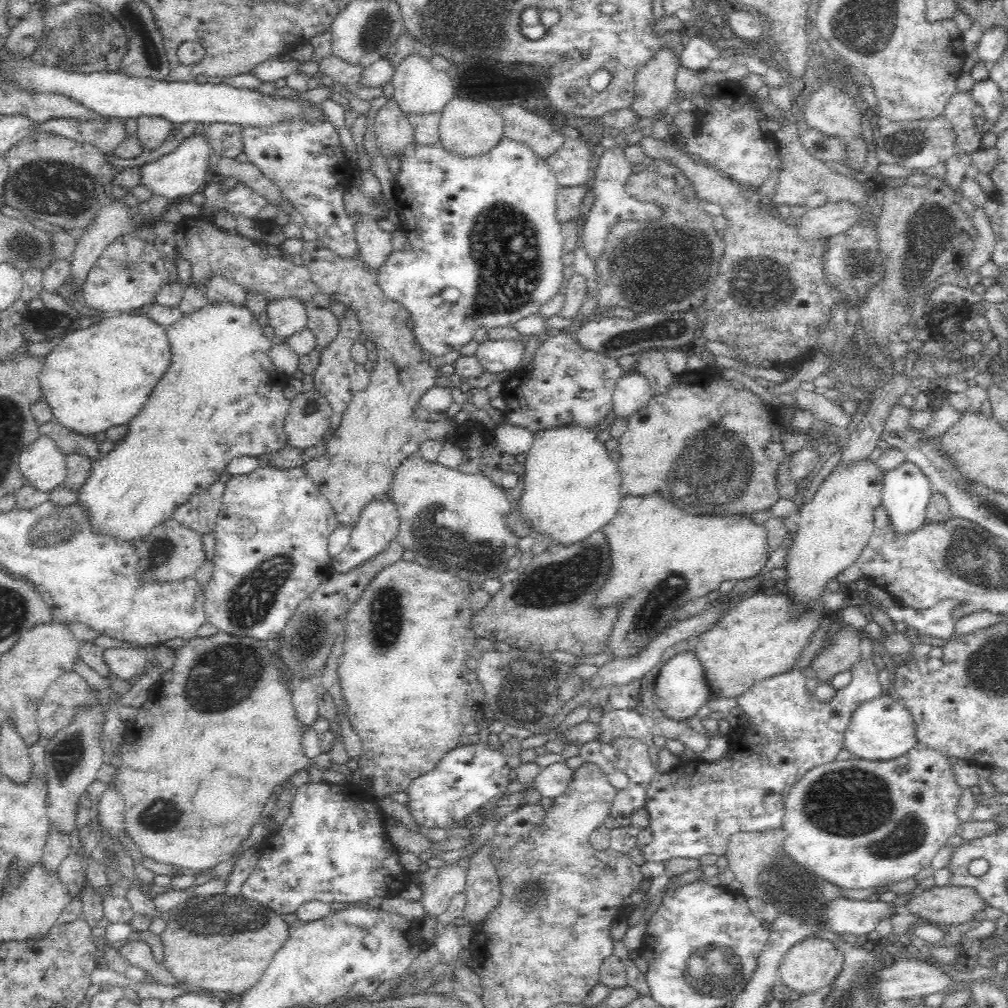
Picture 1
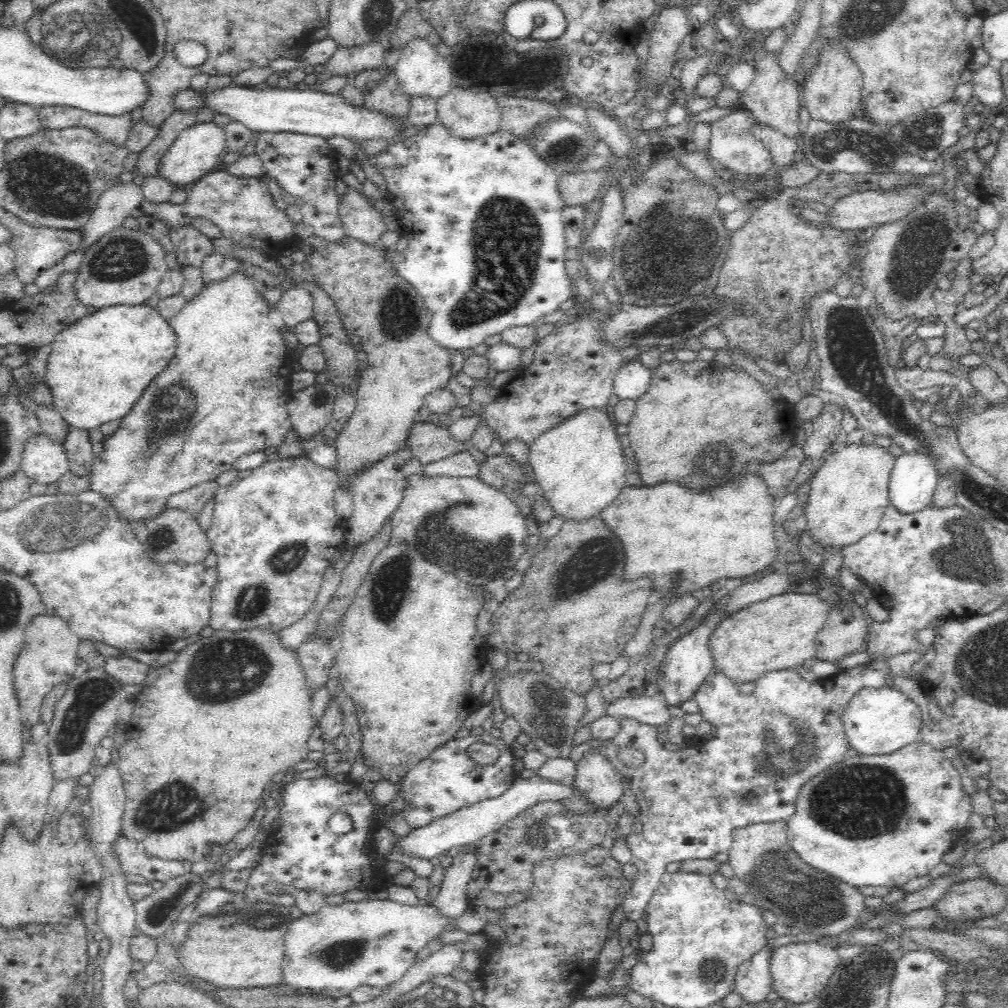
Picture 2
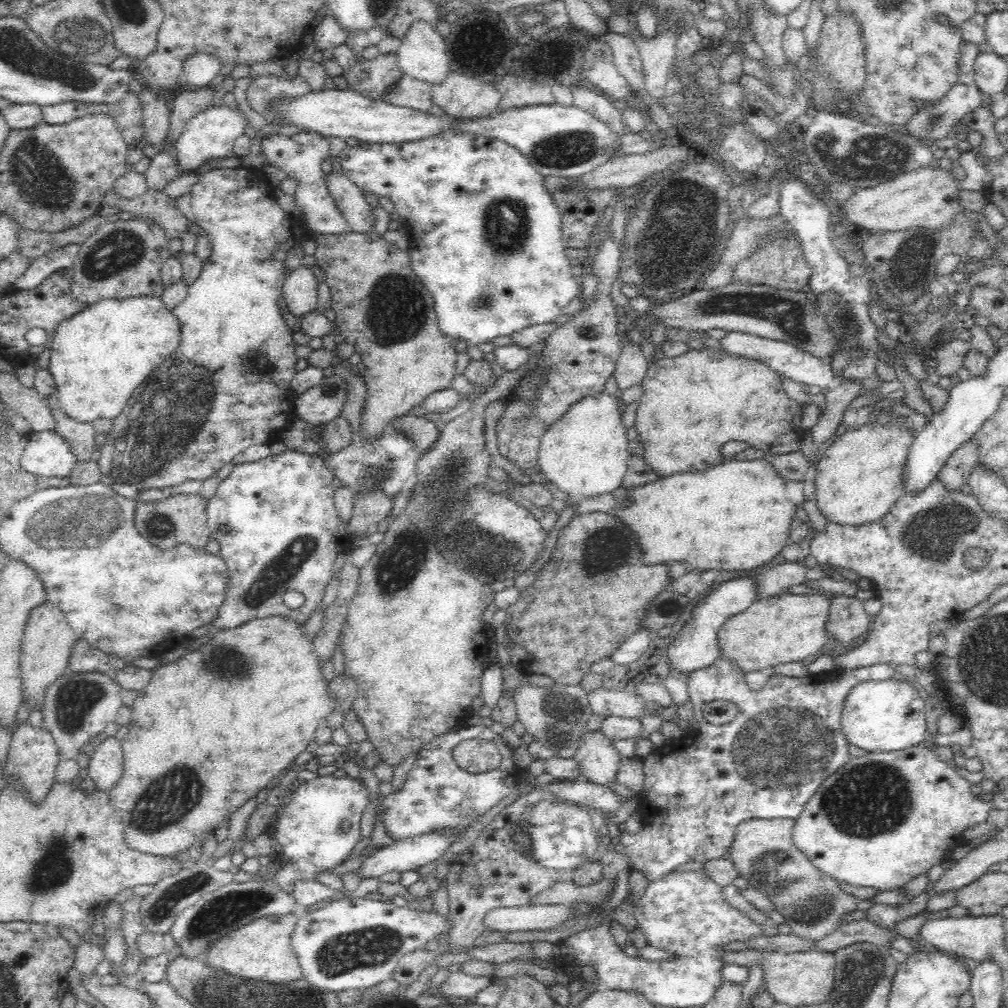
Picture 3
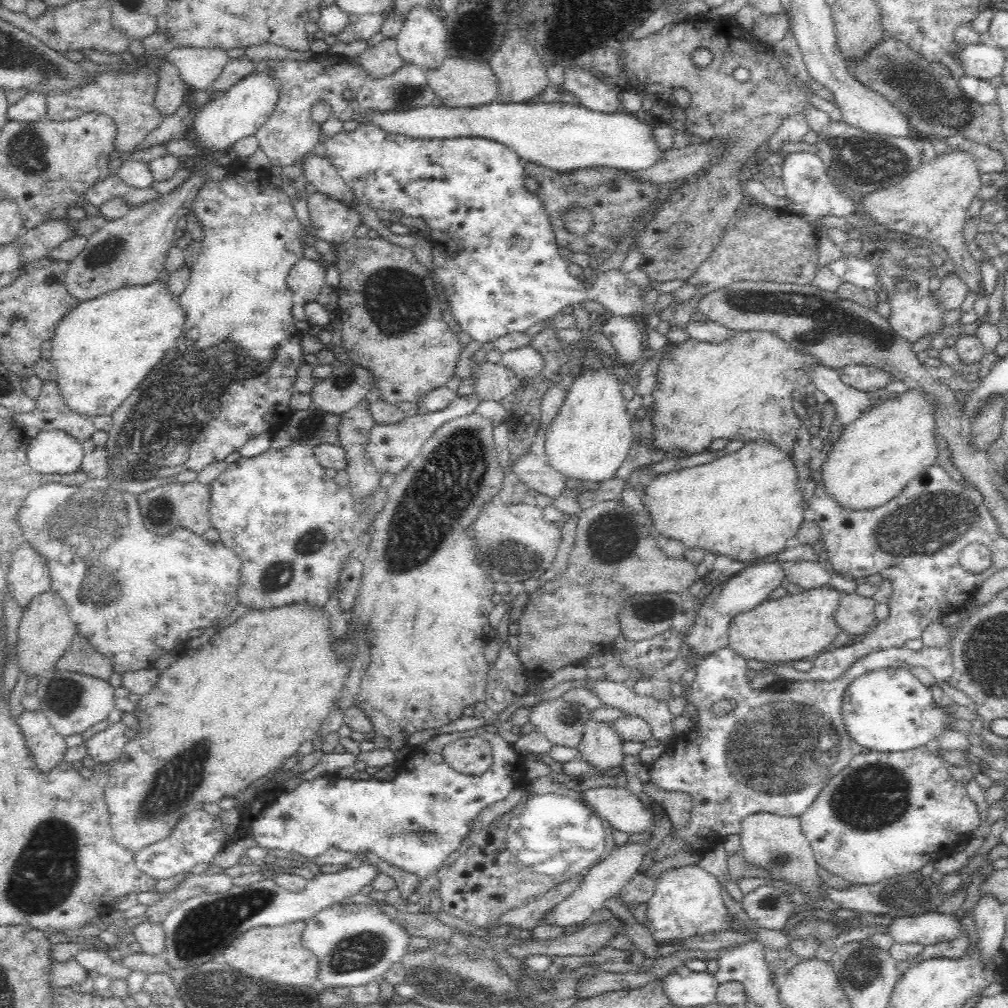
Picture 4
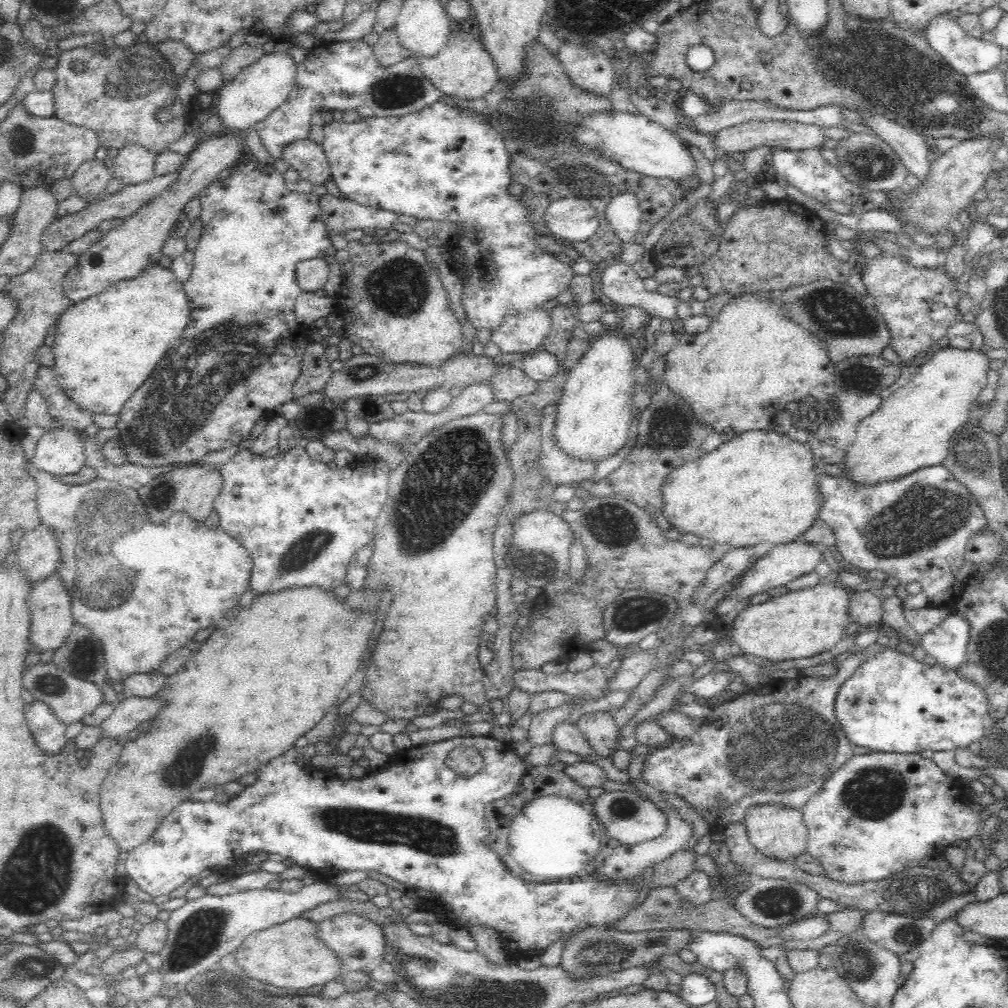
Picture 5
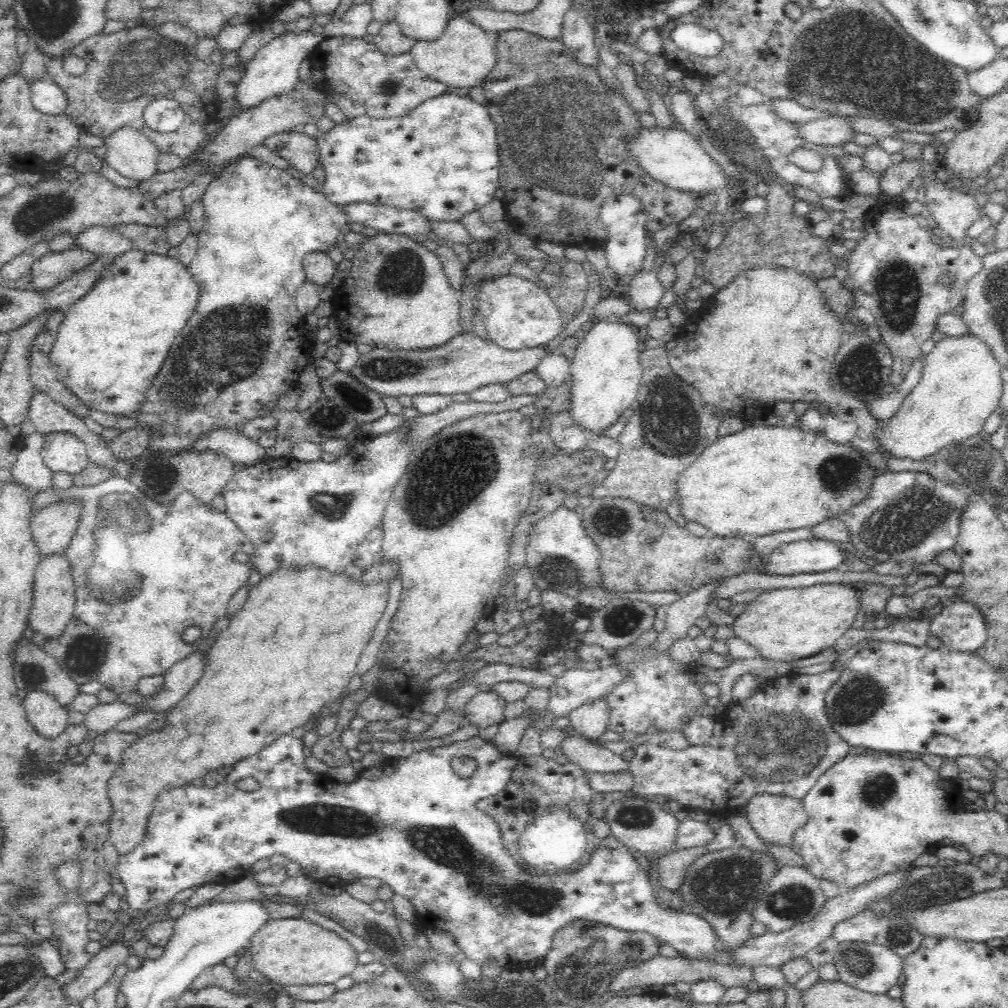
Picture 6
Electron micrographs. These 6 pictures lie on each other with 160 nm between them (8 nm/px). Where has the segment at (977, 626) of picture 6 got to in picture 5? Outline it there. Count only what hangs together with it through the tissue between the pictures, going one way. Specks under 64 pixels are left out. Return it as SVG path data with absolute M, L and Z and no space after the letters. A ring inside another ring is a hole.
M957 605L952 606L948 616L924 632L918 642L925 648L926 654L936 658L936 663L946 669L958 669L964 662L966 648L969 641L969 624L958 613Z

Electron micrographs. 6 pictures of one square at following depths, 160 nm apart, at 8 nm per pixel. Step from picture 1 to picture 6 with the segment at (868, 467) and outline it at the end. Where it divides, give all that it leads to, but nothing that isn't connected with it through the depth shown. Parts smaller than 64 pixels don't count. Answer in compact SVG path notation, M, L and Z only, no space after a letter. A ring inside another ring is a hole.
M968 332L963 336L945 337L935 342L932 351L923 357L923 375L895 412L884 432L876 432L888 456L924 460L936 450L976 437L984 422L998 408L1002 395L1003 366L991 353L990 347Z

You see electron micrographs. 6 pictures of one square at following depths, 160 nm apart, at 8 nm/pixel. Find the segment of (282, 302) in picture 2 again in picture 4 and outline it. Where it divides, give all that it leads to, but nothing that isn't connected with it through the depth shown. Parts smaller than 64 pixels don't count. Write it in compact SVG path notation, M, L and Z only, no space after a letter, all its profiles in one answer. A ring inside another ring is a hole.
M305 257L300 259L288 273L286 282L288 288L292 291L294 298L300 298L304 302L314 302L320 294L320 289L326 285L325 275L328 267L326 263L320 263L316 260L306 259Z

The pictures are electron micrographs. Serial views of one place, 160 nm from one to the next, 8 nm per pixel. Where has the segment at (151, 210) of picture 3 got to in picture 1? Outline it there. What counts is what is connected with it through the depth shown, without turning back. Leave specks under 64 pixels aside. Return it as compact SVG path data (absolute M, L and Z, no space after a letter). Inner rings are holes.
M202 215L186 217L177 223L176 251L191 266L189 282L204 289L214 276L223 276L248 294L256 294L266 302L294 298L301 302L308 314L307 327L314 333L317 347L324 348L339 329L338 318L330 308L330 296L312 279L304 266L296 266L291 259L272 256L258 241L237 232L216 226Z

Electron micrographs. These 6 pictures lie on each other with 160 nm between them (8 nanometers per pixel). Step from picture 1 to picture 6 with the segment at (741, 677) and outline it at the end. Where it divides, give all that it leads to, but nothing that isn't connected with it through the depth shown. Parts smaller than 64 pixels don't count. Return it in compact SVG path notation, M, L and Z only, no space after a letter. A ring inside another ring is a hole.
M828 583L766 591L735 618L734 636L754 646L765 659L788 663L814 656L834 646L853 625L860 610L859 591L857 585Z

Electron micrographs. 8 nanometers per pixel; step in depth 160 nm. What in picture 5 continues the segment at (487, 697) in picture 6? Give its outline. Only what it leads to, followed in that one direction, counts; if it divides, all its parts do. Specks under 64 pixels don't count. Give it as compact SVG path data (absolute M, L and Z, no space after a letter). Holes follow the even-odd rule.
M478 412L476 414L462 416L452 419L430 430L426 436L423 436L406 455L406 458L396 468L392 469L388 479L388 498L384 503L380 516L376 518L376 532L373 538L374 554L368 564L368 576L366 576L366 588L374 588L374 590L382 590L382 588L390 588L390 592L394 594L394 602L390 606L390 612L384 621L383 631L377 638L375 650L370 661L370 668L366 672L365 679L361 687L358 689L362 693L363 700L371 702L379 712L383 712L392 720L412 720L420 714L432 714L434 710L438 710L442 706L442 698L450 696L450 694L460 694L464 696L466 702L472 703L480 711L483 707L489 706L489 713L492 719L488 722L494 722L498 714L504 712L507 708L506 702L501 698L489 700L485 695L485 688L482 686L482 668L478 662L478 644L480 644L480 634L484 630L486 618L495 606L496 601L496 576L497 567L495 566L494 555L494 534L496 532L496 524L498 524L498 516L502 514L501 510L509 501L511 490L514 482L514 471L510 466L508 454L512 444L508 444L502 440L500 430L502 430L503 422L500 415L493 415L489 412Z

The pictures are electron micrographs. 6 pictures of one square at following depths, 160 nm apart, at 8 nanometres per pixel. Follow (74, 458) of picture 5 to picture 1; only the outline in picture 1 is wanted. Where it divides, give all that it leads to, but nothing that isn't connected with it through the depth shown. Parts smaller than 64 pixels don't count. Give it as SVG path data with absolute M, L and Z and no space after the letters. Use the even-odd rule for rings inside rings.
M41 434L20 453L19 469L27 484L38 492L49 493L56 486L62 485L67 477L65 458L56 441Z

